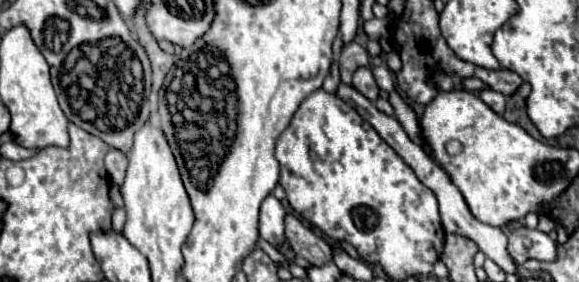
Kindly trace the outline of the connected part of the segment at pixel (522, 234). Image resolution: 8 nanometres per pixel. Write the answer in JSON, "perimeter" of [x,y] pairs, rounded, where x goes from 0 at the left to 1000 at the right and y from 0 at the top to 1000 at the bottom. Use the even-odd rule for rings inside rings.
{"perimeter":[[[898,805],[877,833],[877,897],[891,933],[905,933],[912,918],[957,926],[960,869],[943,826],[929,812]]]}

